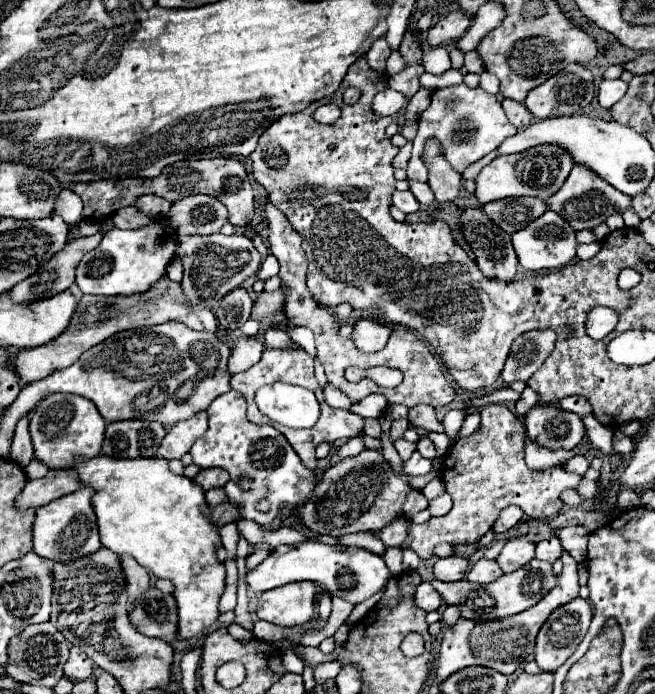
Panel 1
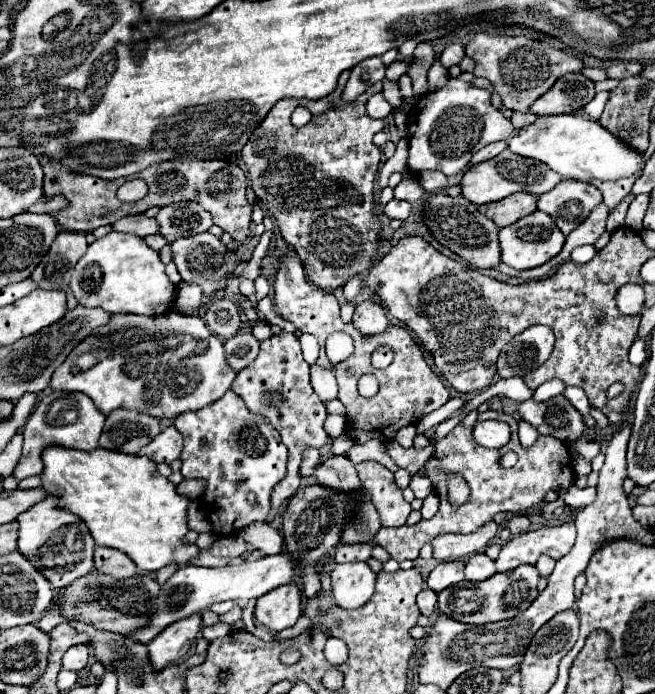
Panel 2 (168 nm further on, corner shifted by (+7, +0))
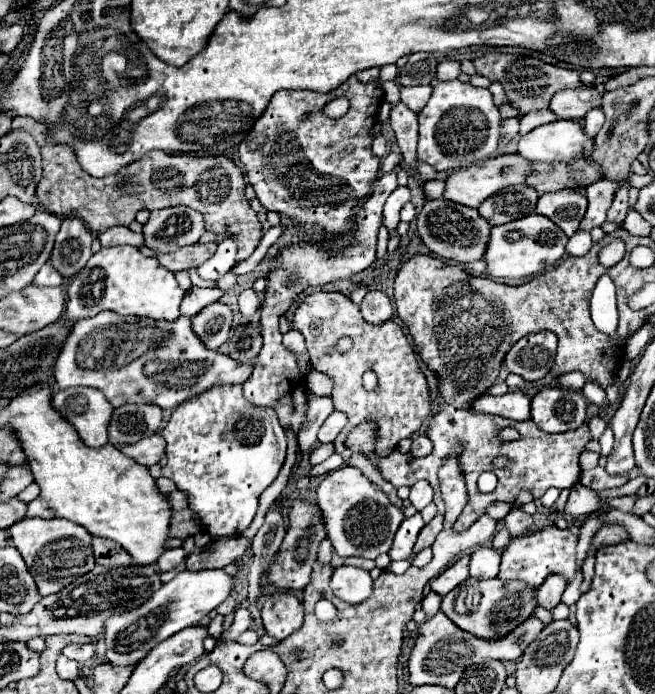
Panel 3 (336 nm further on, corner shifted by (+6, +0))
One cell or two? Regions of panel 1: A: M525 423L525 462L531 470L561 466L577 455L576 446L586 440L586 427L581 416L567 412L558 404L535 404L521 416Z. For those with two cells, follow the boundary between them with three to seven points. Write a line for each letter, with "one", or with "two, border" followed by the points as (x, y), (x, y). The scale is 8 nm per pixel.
A: two, border (526, 436), (542, 446), (553, 450), (559, 448), (573, 449)

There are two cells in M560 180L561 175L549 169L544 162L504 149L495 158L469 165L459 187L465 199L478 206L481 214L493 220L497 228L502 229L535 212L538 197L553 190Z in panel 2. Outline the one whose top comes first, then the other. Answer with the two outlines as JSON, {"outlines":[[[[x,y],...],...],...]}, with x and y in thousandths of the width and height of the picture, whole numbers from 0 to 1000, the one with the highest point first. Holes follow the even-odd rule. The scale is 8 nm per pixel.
{"outlines":[[[[769,215],[756,228],[716,238],[701,269],[704,269],[707,284],[731,298],[737,294],[759,291],[759,288],[788,280],[788,277],[803,277],[823,284],[844,274],[855,259],[858,259],[856,252],[852,252],[844,244],[838,244],[831,233],[792,225]]],[[[788,277],[747,294],[731,297],[731,305],[753,317],[759,329],[766,330],[806,311],[820,303],[821,282],[803,277]]]]}

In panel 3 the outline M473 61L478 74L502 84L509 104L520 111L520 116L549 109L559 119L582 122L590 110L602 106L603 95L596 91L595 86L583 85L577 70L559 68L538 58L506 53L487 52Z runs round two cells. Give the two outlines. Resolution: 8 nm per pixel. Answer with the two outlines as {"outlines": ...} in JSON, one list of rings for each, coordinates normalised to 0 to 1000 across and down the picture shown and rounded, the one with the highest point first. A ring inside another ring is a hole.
{"outlines":[[[[744,75],[722,88],[730,107],[747,112],[750,118],[766,121],[777,150],[794,160],[794,167],[814,160],[838,157],[843,140],[849,133],[884,127],[885,122],[890,122],[881,101],[853,98],[834,92],[821,84]]],[[[885,122],[884,127],[849,133],[840,147],[838,159],[843,159],[853,171],[889,176],[901,159],[919,153],[921,137],[907,125]]]]}

